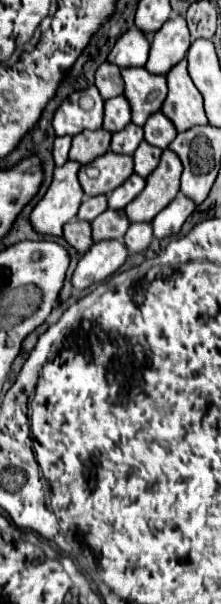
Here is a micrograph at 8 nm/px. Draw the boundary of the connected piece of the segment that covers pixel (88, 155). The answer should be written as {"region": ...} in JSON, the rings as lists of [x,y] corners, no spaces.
{"region":[[[104,129],[92,131],[92,133],[80,133],[72,139],[70,149],[70,161],[76,161],[80,165],[92,163],[96,157],[104,155],[110,149],[110,133],[104,133]]]}

